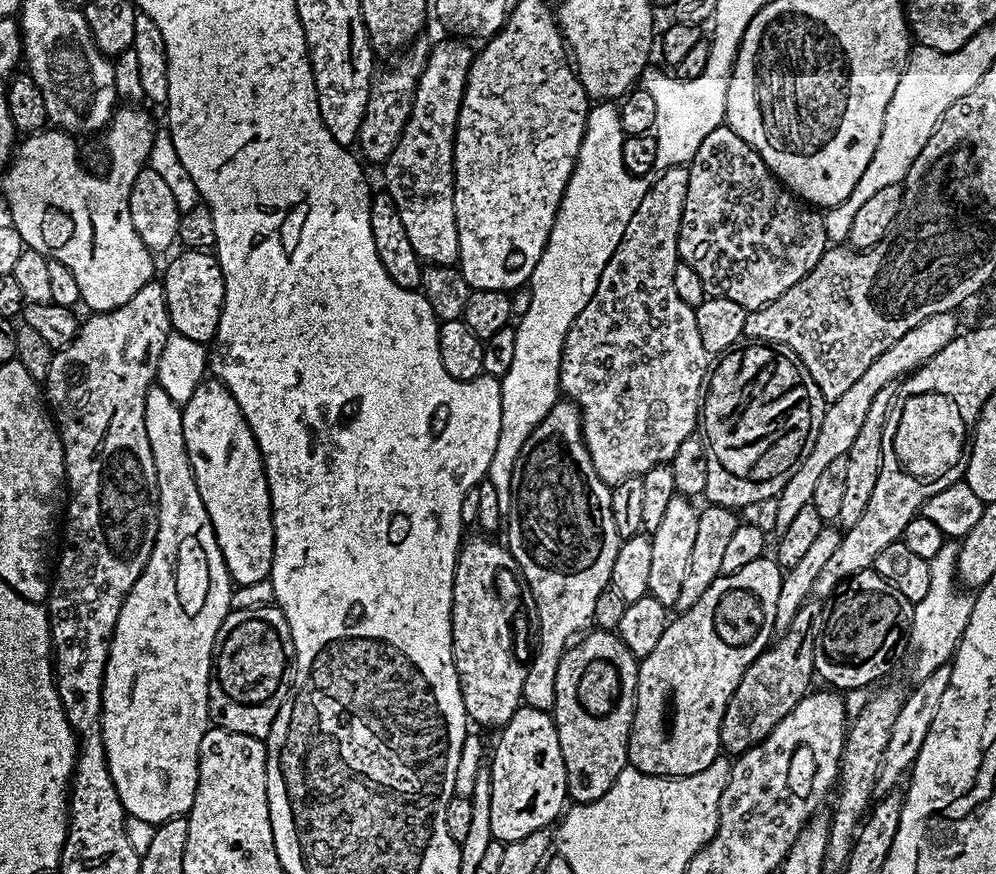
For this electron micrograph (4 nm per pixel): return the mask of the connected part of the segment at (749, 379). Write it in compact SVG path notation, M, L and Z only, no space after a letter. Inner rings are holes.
M748 342L723 353L717 360L720 361L715 361L702 396L702 435L708 459L704 496L708 504L746 510L751 504L779 496L798 466L802 466L818 438L826 401L802 358L784 344Z

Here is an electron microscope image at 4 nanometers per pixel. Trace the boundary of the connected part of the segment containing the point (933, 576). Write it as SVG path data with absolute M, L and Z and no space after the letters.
M945 542L942 550L938 550L938 554L934 554L934 558L928 561L928 565L930 566L930 590L926 593L926 598L922 598L922 602L915 604L912 609L910 644L911 647L916 647L916 673L914 674L916 680L930 678L930 674L934 674L934 670L938 670L938 666L951 661L952 657L956 655L956 647L960 644L960 639L970 622L972 613L973 597L967 591L964 593L956 589L956 580L958 581L957 545Z

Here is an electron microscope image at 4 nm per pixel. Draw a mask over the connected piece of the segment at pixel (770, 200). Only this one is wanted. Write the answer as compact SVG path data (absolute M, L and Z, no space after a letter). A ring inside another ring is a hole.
M721 126L710 130L710 134L706 134L706 138L702 138L702 146L698 146L698 150L688 168L688 189L686 190L686 202L682 210L682 226L678 230L678 250L680 251L681 261L690 265L694 274L698 274L698 278L702 278L705 297L730 298L730 302L738 302L738 306L749 310L762 308L765 304L769 304L771 300L776 300L782 294L786 294L786 290L790 290L790 286L794 286L794 282L802 279L819 262L824 249L829 247L829 244L830 241L824 229L823 215L815 207L809 206L805 201L789 192L772 175L772 171L766 166L762 157L746 141L738 138L738 134L734 134L732 128Z

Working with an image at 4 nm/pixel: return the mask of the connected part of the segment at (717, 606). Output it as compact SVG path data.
M775 559L749 562L742 570L721 574L690 610L669 619L658 646L639 661L636 709L628 743L631 767L651 776L689 776L706 770L710 762L718 759L722 752L720 727L728 699L750 662L764 652L776 632L774 614L778 614L781 575L782 569Z

